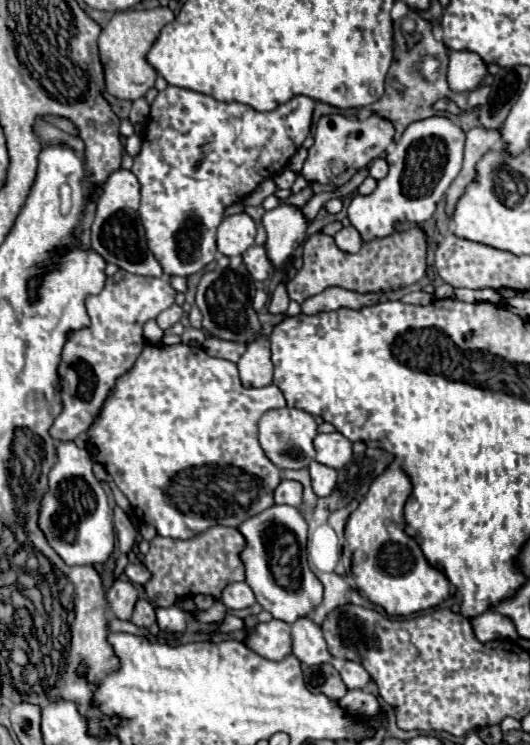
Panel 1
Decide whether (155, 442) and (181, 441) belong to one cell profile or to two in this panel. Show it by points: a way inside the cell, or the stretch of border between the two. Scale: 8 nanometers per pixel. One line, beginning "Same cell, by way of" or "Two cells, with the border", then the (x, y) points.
Same cell, by way of (168, 449)

